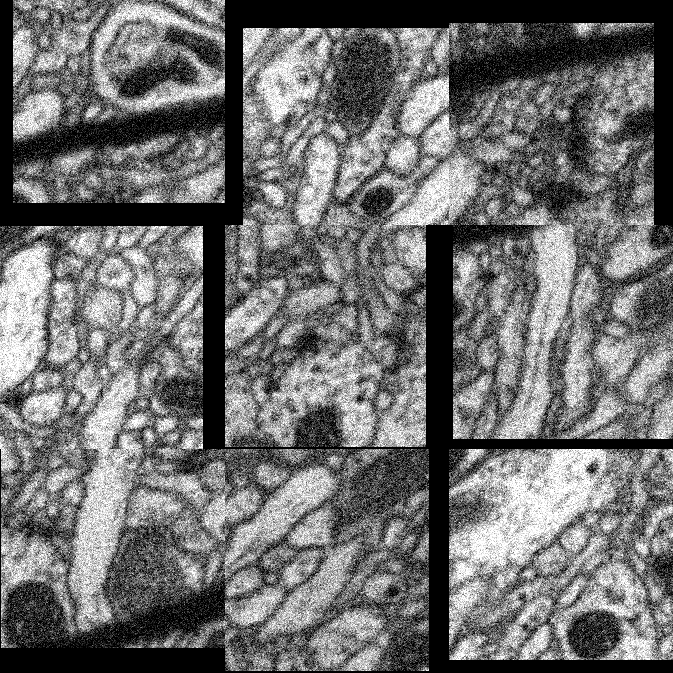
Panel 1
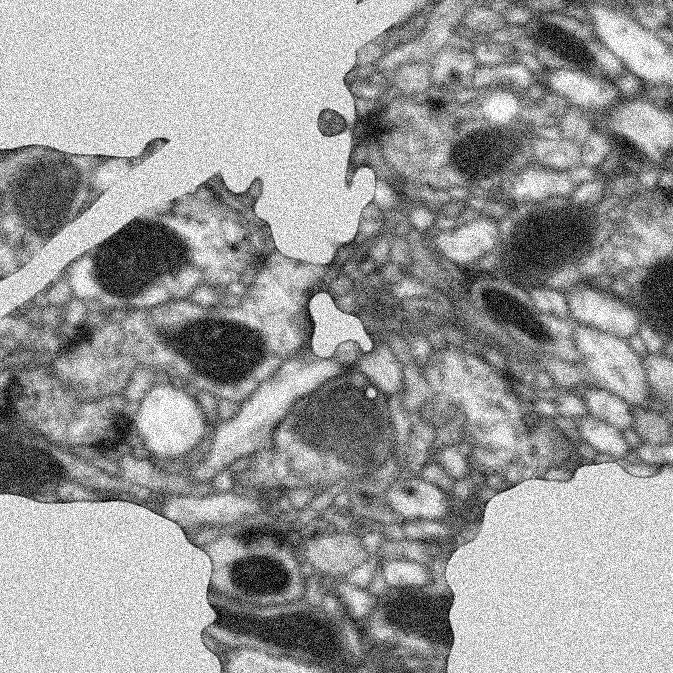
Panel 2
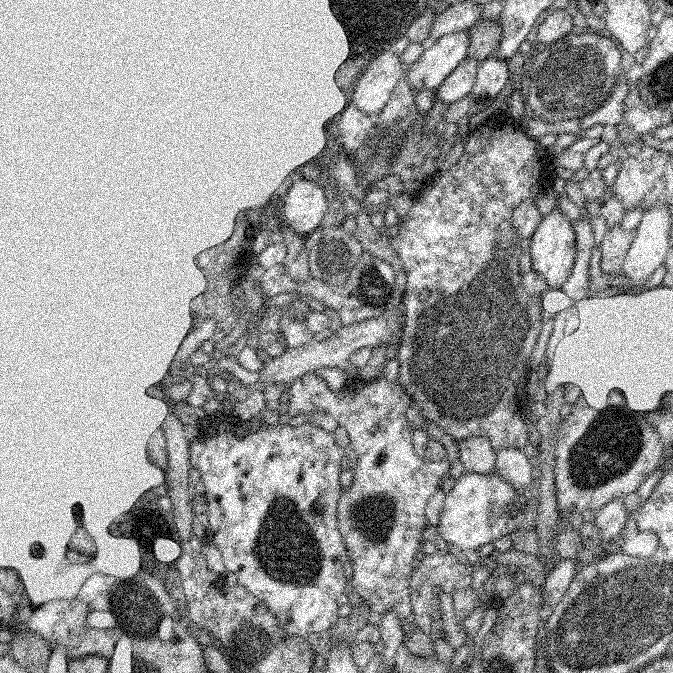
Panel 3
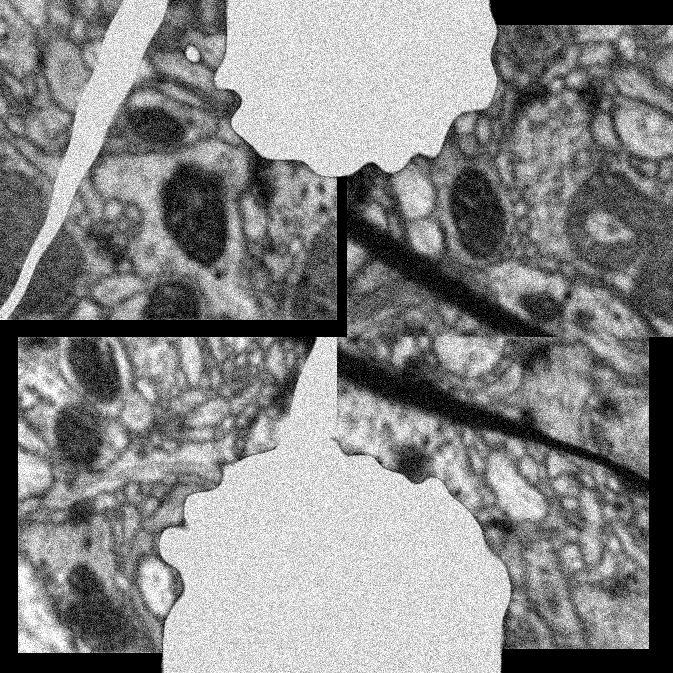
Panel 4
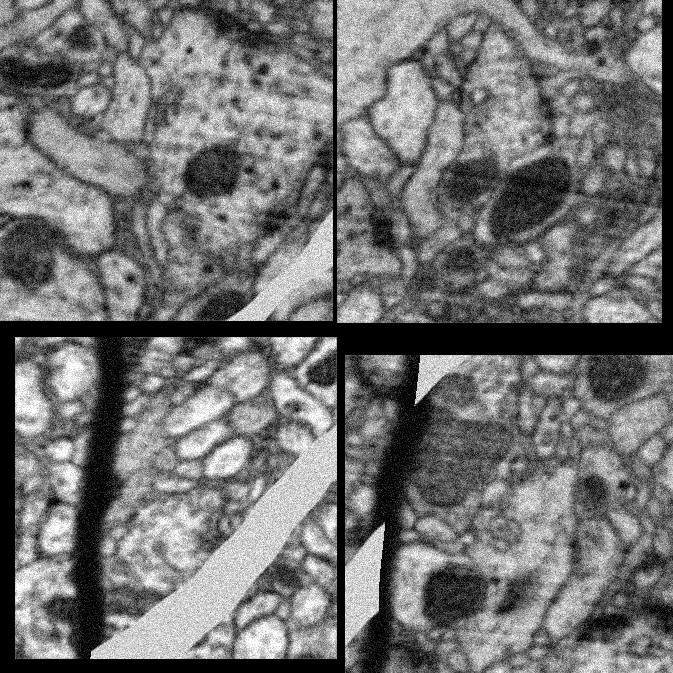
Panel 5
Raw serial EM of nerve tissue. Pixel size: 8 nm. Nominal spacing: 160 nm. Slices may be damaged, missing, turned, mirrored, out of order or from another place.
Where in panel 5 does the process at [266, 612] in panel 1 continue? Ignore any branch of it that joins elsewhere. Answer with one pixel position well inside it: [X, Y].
[231, 459]

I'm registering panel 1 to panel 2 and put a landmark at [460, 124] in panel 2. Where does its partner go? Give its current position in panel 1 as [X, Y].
[179, 308]

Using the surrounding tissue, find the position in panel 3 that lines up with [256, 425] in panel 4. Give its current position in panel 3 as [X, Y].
[217, 406]

